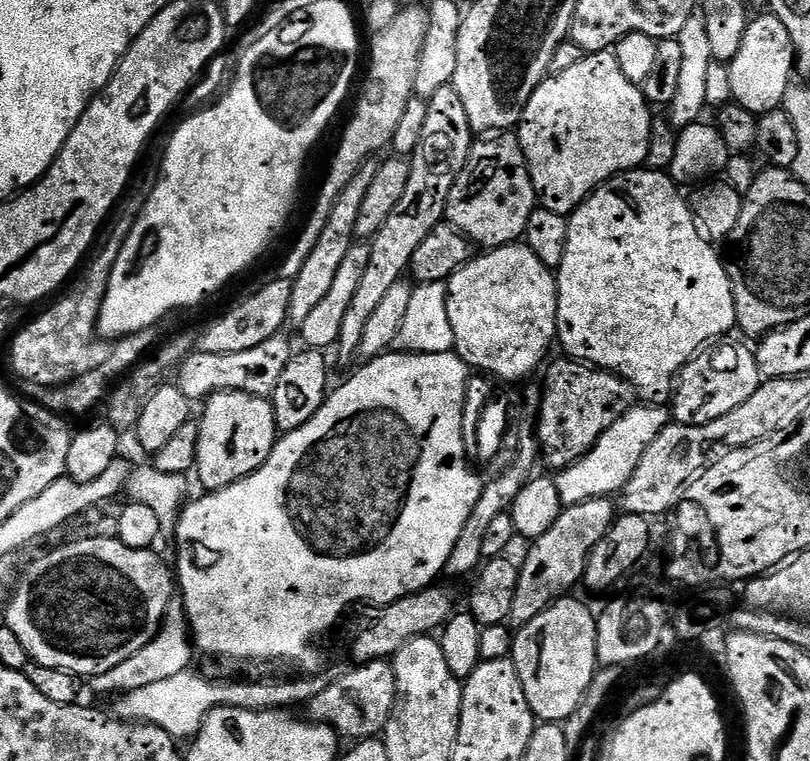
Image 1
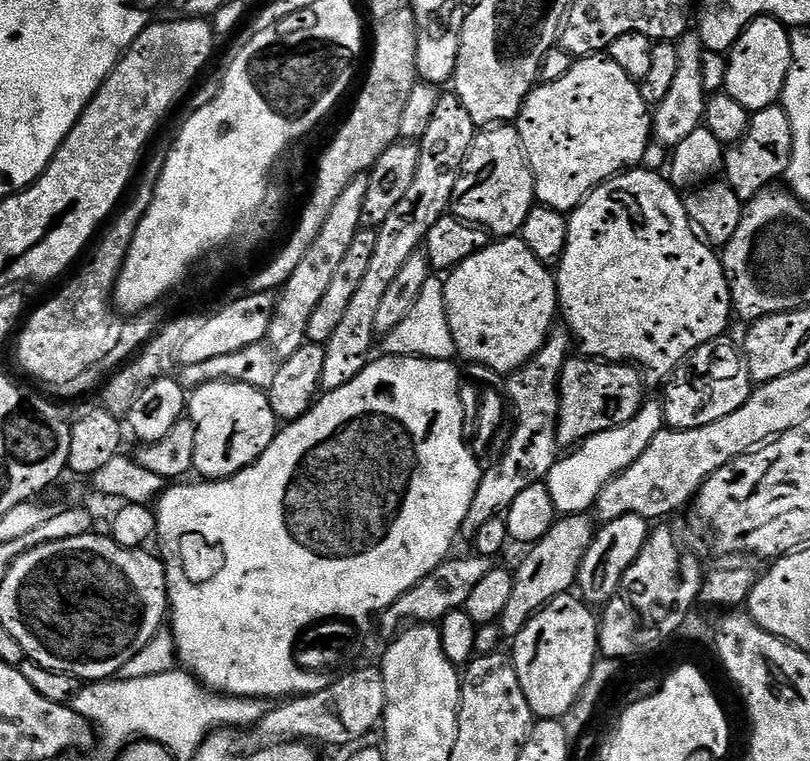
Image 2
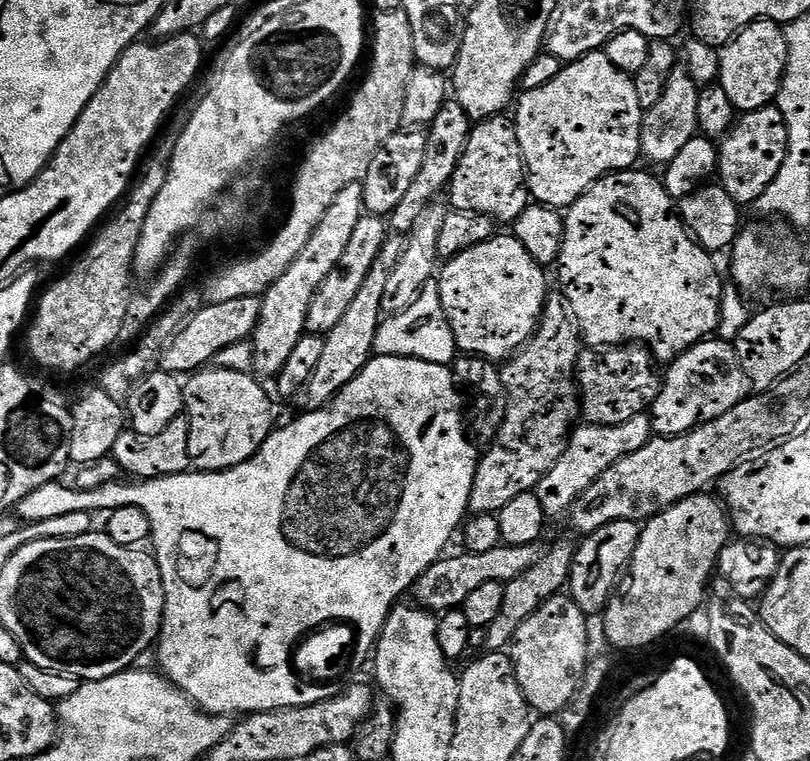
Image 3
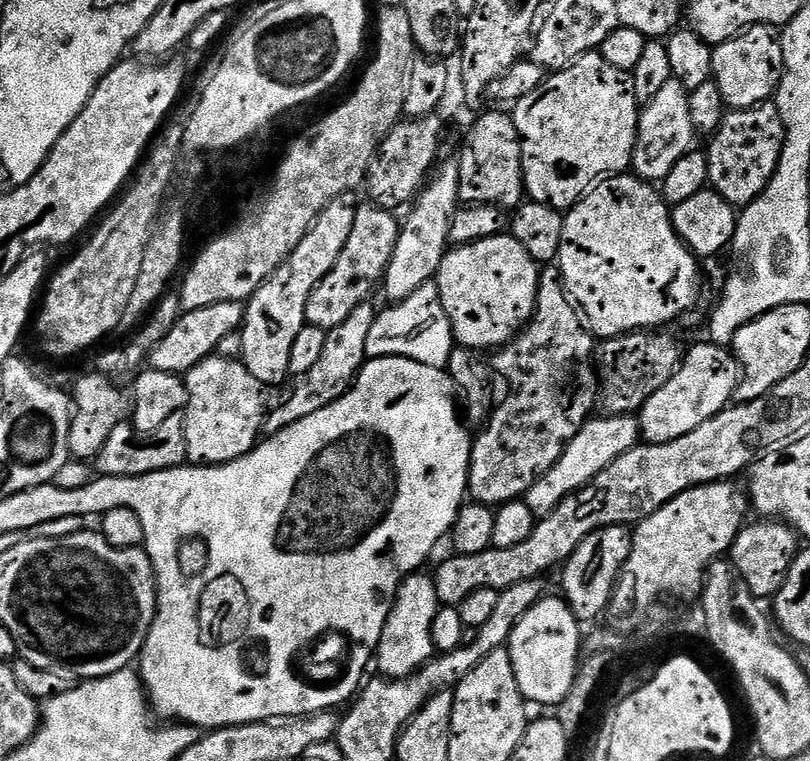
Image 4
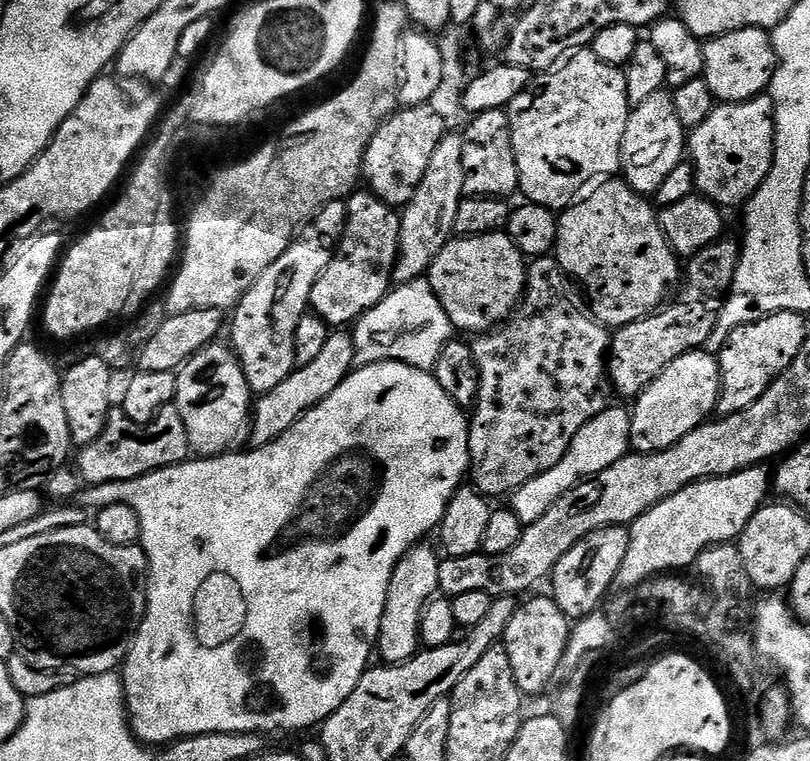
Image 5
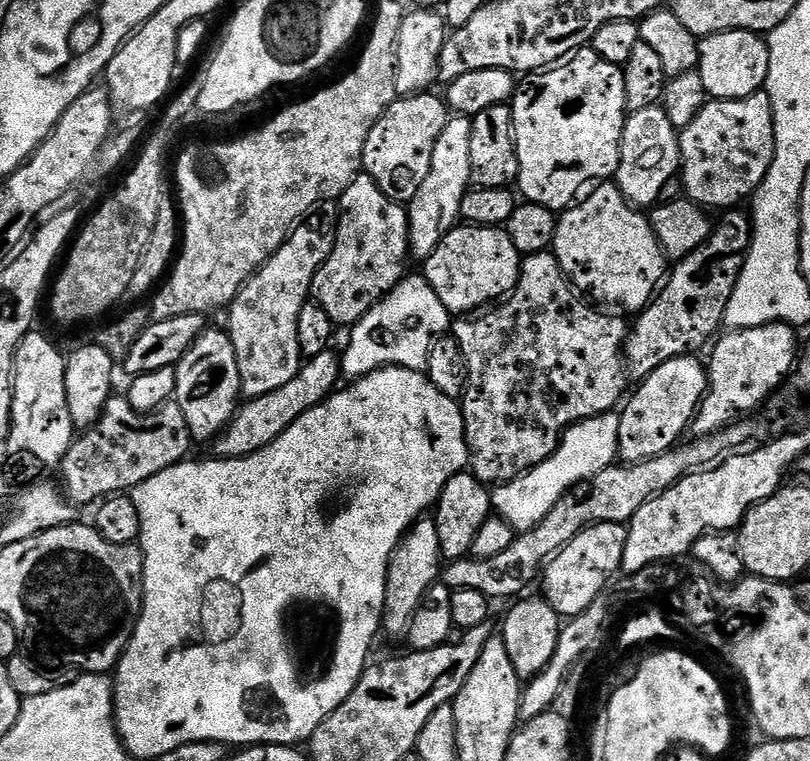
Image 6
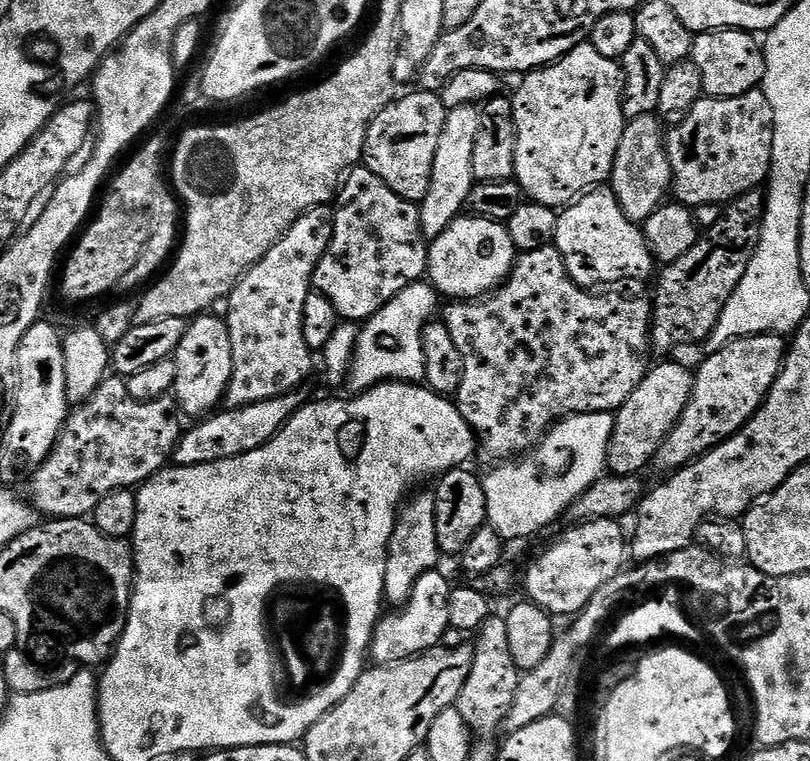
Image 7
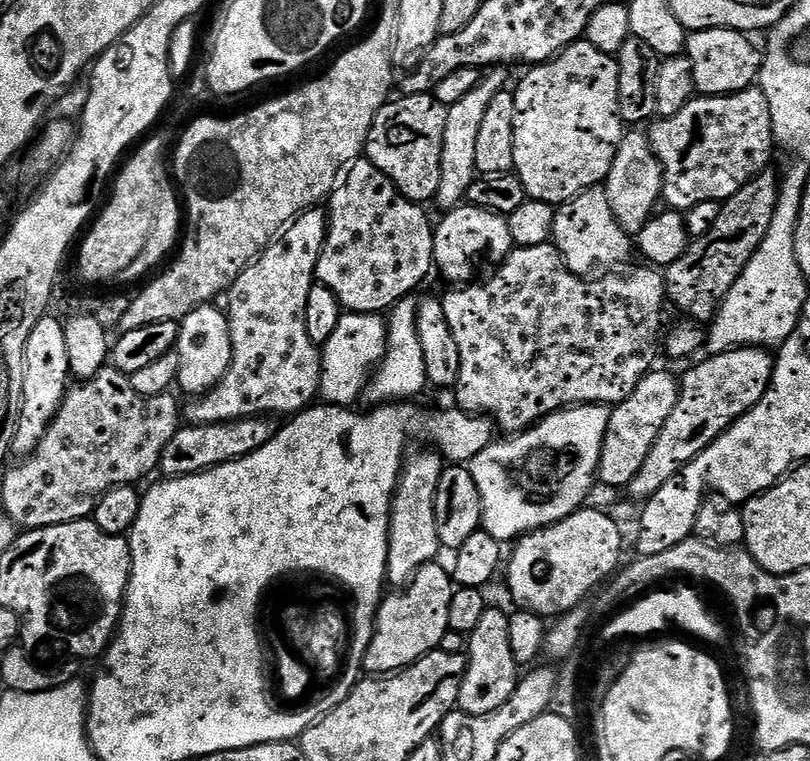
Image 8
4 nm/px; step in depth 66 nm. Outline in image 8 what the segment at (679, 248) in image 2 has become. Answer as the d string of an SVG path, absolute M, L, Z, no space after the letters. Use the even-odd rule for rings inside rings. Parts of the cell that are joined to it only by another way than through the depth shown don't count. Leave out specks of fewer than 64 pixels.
M603 187L588 188L574 199L556 208L552 240L572 272L587 277L595 264L620 264L634 252L634 240L622 230L608 205L608 193Z

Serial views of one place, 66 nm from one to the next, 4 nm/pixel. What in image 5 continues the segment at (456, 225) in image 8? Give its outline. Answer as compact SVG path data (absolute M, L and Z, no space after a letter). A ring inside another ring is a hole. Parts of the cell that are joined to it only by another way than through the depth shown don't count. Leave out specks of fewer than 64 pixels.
M491 232L449 240L448 245L438 254L438 258L434 258L426 278L430 286L434 286L434 294L438 294L438 302L442 302L442 310L446 310L446 318L450 318L453 329L457 333L479 334L490 331L497 324L503 324L520 307L520 302L524 299L524 288L528 285L528 264L526 257L518 250L518 246L514 246L507 234Z

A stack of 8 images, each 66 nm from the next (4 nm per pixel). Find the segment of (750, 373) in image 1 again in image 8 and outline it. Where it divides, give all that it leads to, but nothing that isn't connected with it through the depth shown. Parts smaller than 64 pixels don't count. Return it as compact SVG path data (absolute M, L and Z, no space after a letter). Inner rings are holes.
M653 370L638 382L634 394L611 409L600 451L599 483L608 488L627 489L634 474L642 470L642 462L646 462L646 454L650 454L650 446L654 446L654 438L658 438L662 426L666 426L666 418L670 418L674 406L678 406L679 393L680 381L675 375Z

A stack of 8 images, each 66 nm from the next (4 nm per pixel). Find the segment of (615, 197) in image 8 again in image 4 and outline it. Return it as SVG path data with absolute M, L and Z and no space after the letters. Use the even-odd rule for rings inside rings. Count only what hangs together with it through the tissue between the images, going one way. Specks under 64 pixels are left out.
M672 79L670 82L666 82L666 86L662 86L661 92L654 94L654 98L649 104L643 105L638 130L636 131L636 145L632 151L631 167L631 171L639 176L641 180L649 182L664 181L666 174L670 174L670 170L674 170L674 162L678 162L678 158L682 158L693 147L694 133L690 122L688 94L689 91L682 86L682 82Z

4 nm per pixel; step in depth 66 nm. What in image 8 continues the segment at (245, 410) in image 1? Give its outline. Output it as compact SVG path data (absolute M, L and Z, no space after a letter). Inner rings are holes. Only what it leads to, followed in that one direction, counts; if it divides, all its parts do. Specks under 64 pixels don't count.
M215 303L203 304L179 321L180 333L174 349L178 354L176 384L188 398L195 398L202 395L203 392L209 392L224 377L232 361L228 317L221 309L219 312L216 307Z

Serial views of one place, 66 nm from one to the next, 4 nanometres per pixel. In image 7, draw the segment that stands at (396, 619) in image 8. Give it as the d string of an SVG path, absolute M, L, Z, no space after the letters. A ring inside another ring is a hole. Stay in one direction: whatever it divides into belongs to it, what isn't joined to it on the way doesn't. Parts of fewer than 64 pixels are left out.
M440 570L422 574L422 578L414 586L408 601L399 610L392 610L389 616L387 613L380 623L376 625L376 632L372 635L371 659L377 665L387 666L397 664L400 660L409 660L411 656L421 656L421 654L428 652L431 648L437 647L441 643L450 622L450 594L452 590L453 585L451 583L448 584L447 578L440 573Z

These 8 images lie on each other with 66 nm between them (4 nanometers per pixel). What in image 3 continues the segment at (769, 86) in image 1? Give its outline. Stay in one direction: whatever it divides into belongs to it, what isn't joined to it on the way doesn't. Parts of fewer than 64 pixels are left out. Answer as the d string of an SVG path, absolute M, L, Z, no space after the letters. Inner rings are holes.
M754 20L744 27L719 49L719 84L730 102L734 102L737 113L743 114L764 108L776 99L784 81L784 71L788 65L788 47L784 28L774 20Z

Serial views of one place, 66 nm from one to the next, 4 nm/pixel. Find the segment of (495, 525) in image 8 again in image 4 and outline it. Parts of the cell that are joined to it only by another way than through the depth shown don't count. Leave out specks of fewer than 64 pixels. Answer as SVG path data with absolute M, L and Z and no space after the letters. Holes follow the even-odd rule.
M604 414L601 417L601 420L599 418L587 420L582 430L574 434L558 463L528 491L526 503L538 518L548 516L569 494L579 492L598 474L602 474L602 470L606 470L610 462L614 462L622 454L626 454L641 443L640 422L635 415Z

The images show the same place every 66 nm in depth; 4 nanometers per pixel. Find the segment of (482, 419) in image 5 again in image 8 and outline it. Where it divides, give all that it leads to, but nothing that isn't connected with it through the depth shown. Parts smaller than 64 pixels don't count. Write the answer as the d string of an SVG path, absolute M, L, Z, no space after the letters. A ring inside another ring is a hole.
M549 242L529 248L513 247L489 280L481 284L469 282L443 293L446 322L450 322L462 358L454 389L455 407L487 418L504 431L501 433L515 434L533 428L552 412L577 404L615 406L634 394L638 382L653 371L656 339L662 336L660 315L666 309L664 272L643 267L625 276L592 280L569 270L555 243Z

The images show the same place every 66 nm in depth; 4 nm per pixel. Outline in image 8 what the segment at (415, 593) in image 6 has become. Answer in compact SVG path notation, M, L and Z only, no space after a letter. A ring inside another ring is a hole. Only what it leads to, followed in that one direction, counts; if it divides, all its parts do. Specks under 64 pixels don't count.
M416 452L407 457L401 471L400 480L396 483L396 493L392 496L392 513L388 523L388 570L386 580L389 585L407 586L422 566L433 563L438 554L441 555L440 539L438 538L438 522L434 522L434 498L438 494L438 482L442 478L446 464L439 452Z

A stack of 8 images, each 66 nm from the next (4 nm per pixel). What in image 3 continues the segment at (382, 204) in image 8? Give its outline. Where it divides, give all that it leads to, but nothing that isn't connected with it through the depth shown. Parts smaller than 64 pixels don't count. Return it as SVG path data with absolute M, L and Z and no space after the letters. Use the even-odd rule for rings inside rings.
M364 215L358 218L358 227L354 229L350 243L346 245L346 250L342 254L342 259L338 266L318 286L318 294L310 301L310 310L306 310L306 329L312 334L326 334L338 326L338 321L346 315L348 307L354 303L354 298L358 295L358 289L362 287L362 282L370 275L370 270L374 270L374 262L378 262L380 251L384 249L384 244L390 238L390 228L383 216Z

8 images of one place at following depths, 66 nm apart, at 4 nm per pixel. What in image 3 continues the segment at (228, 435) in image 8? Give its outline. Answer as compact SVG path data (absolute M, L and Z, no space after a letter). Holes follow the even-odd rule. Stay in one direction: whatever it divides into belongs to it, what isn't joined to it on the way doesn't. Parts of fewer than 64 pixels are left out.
M455 102L444 104L442 110L438 110L438 118L434 118L434 122L428 125L426 158L422 158L422 170L418 174L418 178L414 178L410 190L402 197L402 202L398 202L398 206L394 206L390 217L391 235L400 237L398 240L389 238L385 242L378 262L374 262L374 270L370 270L366 282L362 282L362 287L358 289L354 303L347 308L346 315L338 321L338 326L334 326L334 330L330 330L324 336L322 362L318 362L314 374L310 374L307 389L294 398L294 404L297 404L300 410L323 408L325 404L331 404L334 397L366 367L369 360L373 359L374 338L384 316L382 289L386 286L386 281L390 279L394 266L398 266L398 258L402 258L404 240L400 238L407 238L411 234L414 230L414 222L418 222L418 218L422 218L425 210L439 197L436 195L440 191L441 195L451 185L452 175L462 158L468 135L472 133L473 127L473 121L469 120L466 110L462 110L462 106Z

